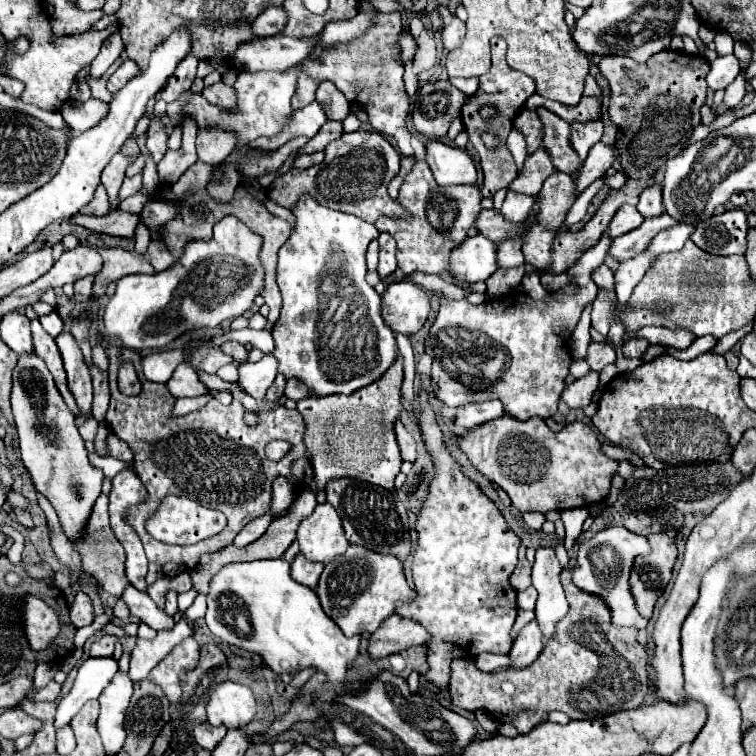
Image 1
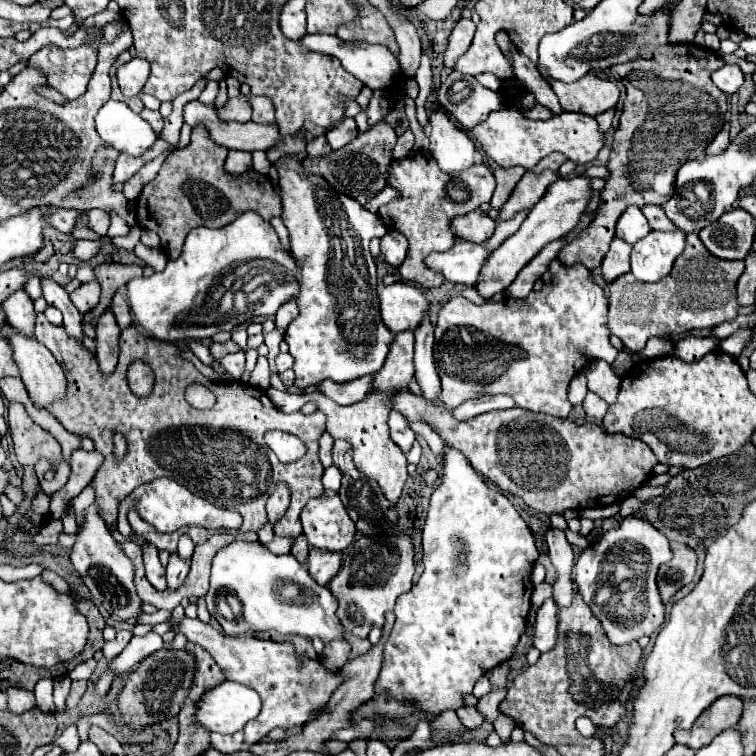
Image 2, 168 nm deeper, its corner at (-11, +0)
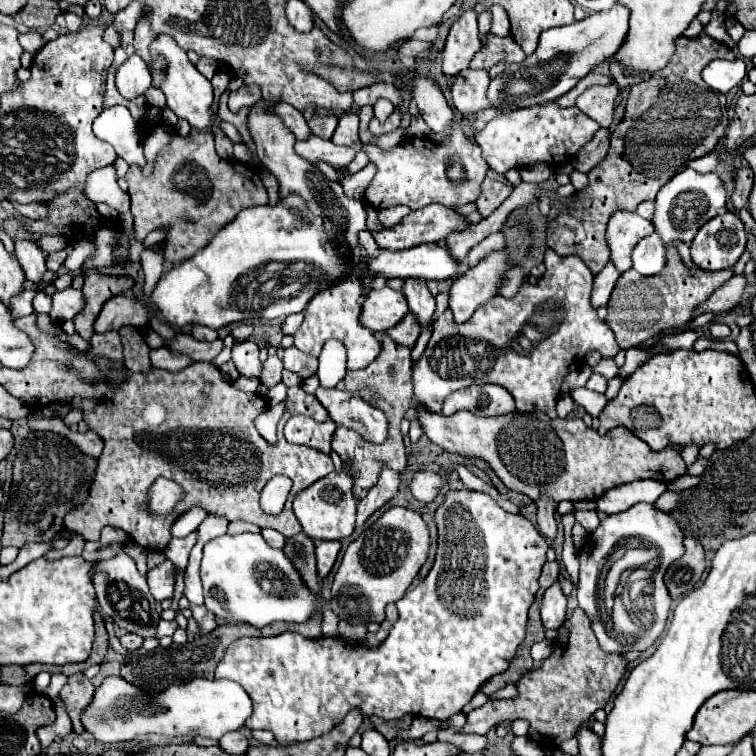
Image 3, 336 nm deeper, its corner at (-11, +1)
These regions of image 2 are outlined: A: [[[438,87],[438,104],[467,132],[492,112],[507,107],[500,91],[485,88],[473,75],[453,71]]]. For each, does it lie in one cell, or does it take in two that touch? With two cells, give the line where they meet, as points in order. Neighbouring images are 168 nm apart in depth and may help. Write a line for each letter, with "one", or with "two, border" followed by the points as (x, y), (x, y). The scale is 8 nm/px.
A: one

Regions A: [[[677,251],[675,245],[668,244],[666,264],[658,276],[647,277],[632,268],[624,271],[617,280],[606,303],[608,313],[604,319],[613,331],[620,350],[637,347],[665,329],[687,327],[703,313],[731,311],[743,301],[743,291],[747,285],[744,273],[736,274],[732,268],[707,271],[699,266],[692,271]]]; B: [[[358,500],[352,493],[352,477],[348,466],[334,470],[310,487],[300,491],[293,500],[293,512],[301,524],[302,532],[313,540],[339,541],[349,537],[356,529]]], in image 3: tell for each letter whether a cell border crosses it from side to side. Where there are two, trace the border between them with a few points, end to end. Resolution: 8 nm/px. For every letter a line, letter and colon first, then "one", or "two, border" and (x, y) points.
A: two, border (734, 272), (730, 278), (697, 308), (696, 315)
B: one

